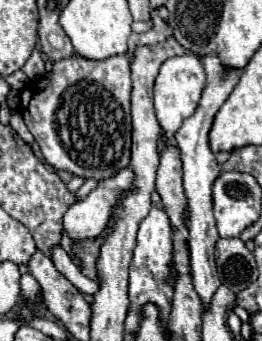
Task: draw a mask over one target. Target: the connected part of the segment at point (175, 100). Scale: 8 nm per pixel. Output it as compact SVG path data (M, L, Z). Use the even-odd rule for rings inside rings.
M184 54L184 56L168 58L162 64L162 68L156 76L156 84L154 84L154 108L156 108L156 116L162 126L166 142L172 140L172 136L182 126L182 122L194 114L198 100L204 92L204 86L206 86L206 72L204 72L204 66L198 56Z

